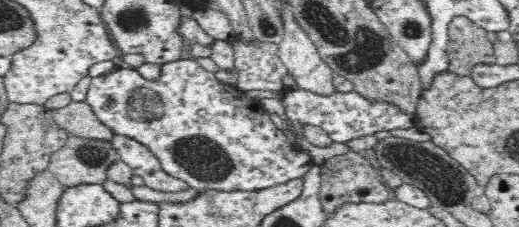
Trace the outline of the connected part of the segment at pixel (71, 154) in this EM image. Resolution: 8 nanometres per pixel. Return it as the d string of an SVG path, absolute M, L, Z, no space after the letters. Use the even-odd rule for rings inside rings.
M68 138L66 146L51 154L48 171L65 187L72 187L80 184L97 184L107 180L107 169L120 160L116 151L108 142L98 142L96 140L84 140L79 138ZM70 142L94 142L94 144L102 144L102 148L106 148L106 156L90 166L90 164L82 164L82 158L78 154L78 146L70 146Z

